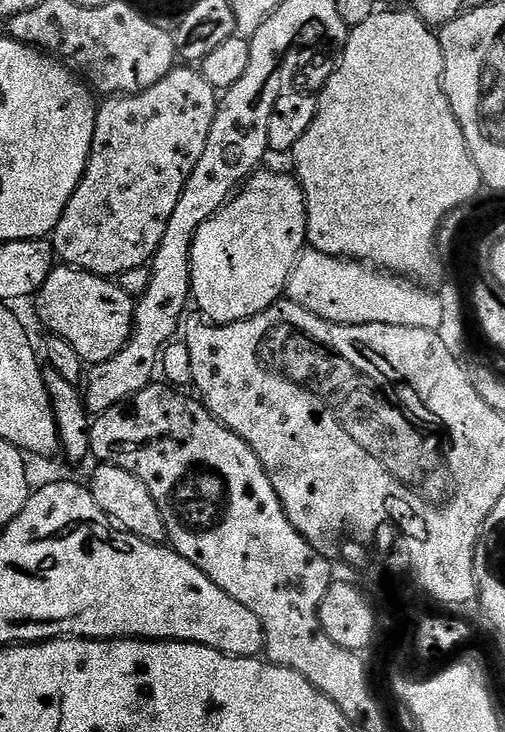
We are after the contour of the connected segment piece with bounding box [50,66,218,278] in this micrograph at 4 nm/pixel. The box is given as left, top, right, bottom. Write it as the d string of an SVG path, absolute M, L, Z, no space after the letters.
M177 66L162 82L154 82L146 90L116 94L105 100L108 101L96 109L94 142L84 177L70 202L66 202L50 243L67 267L93 272L95 276L119 278L125 272L145 267L155 256L170 214L174 214L174 206L178 206L178 198L182 198L182 190L186 190L186 182L194 174L202 150L206 150L206 138L210 138L210 126L214 126L218 89L210 86L195 67Z

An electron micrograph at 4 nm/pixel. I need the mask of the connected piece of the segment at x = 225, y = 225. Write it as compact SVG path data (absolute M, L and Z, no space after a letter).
M257 170L244 181L242 187L237 191L236 195L228 201L224 207L219 208L210 219L202 222L200 229L196 231L196 237L192 243L192 295L191 299L197 304L199 315L207 318L211 323L233 324L239 320L248 320L252 316L262 314L270 305L276 303L285 295L288 279L294 270L296 260L300 257L300 253L305 251L306 241L308 239L308 211L306 210L306 202L304 201L304 191L300 188L300 181L295 175L284 172L264 172L265 170Z

